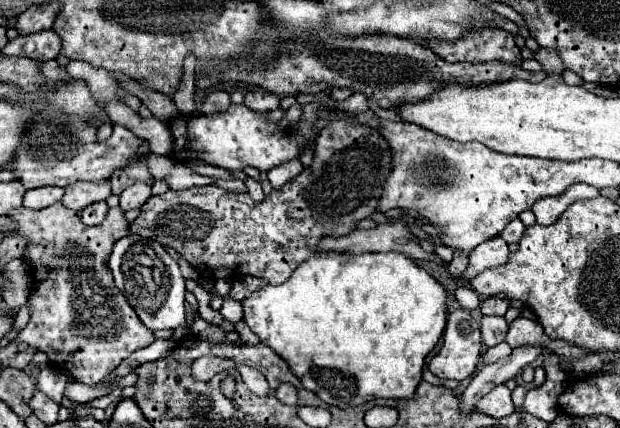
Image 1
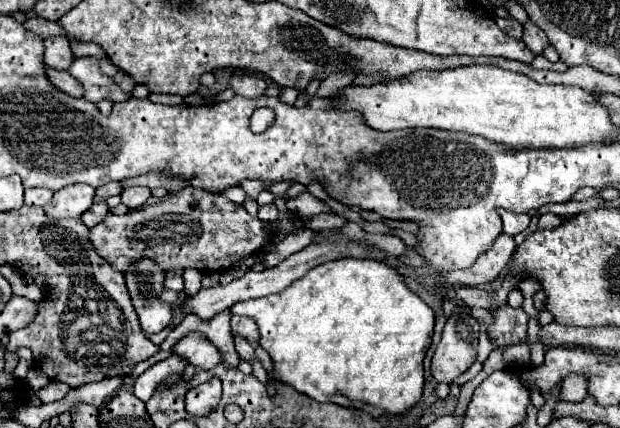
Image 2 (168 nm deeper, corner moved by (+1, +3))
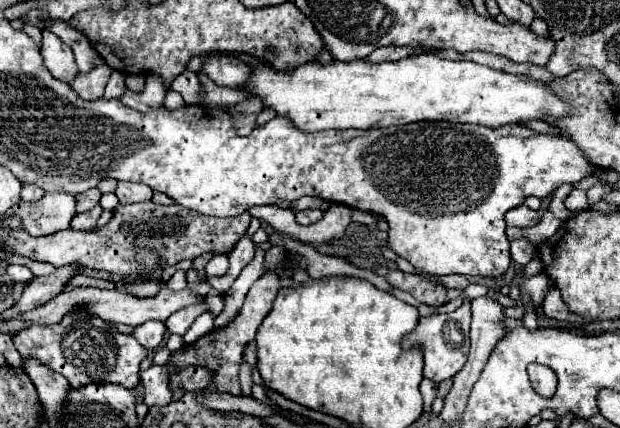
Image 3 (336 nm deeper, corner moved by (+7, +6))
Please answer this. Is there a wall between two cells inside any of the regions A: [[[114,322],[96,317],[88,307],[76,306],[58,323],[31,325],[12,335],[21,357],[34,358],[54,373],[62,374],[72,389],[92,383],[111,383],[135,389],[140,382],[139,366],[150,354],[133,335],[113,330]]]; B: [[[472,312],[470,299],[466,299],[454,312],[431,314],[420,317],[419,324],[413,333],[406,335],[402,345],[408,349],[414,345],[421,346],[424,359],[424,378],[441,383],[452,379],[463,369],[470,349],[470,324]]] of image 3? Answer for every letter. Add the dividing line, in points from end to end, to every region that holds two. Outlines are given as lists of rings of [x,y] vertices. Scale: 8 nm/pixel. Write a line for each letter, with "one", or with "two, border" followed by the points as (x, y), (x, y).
A: one
B: one

